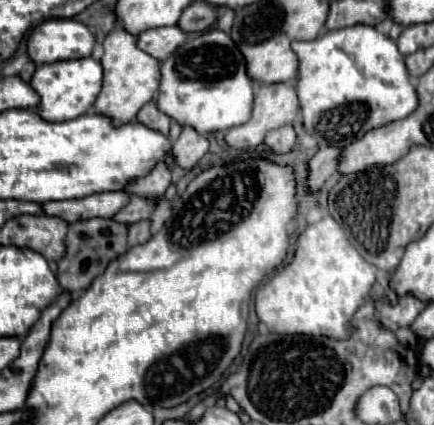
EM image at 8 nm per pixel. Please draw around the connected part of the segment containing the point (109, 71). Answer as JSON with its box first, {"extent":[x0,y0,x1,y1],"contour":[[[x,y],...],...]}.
{"extent":[92,28,160,122],"contour":[[[118,28],[106,36],[104,54],[102,54],[100,64],[104,68],[104,82],[92,106],[94,112],[112,114],[116,122],[132,122],[138,110],[156,96],[158,80],[160,80],[160,62],[136,46],[136,36]]]}

